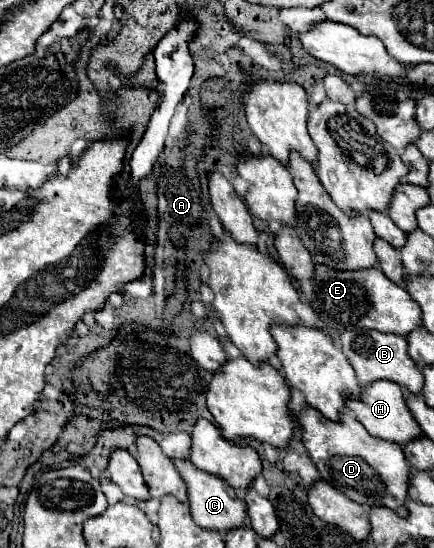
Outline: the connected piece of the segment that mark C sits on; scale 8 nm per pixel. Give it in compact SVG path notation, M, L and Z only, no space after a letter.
M175 458L173 462L175 462L175 468L179 470L181 478L187 484L187 498L191 504L191 514L193 514L193 520L201 528L227 532L231 528L239 528L245 524L245 502L243 502L241 494L235 492L235 488L227 488L227 484L223 484L223 480L219 480L219 476L199 472L199 468L195 468L195 464L191 464L191 460Z

